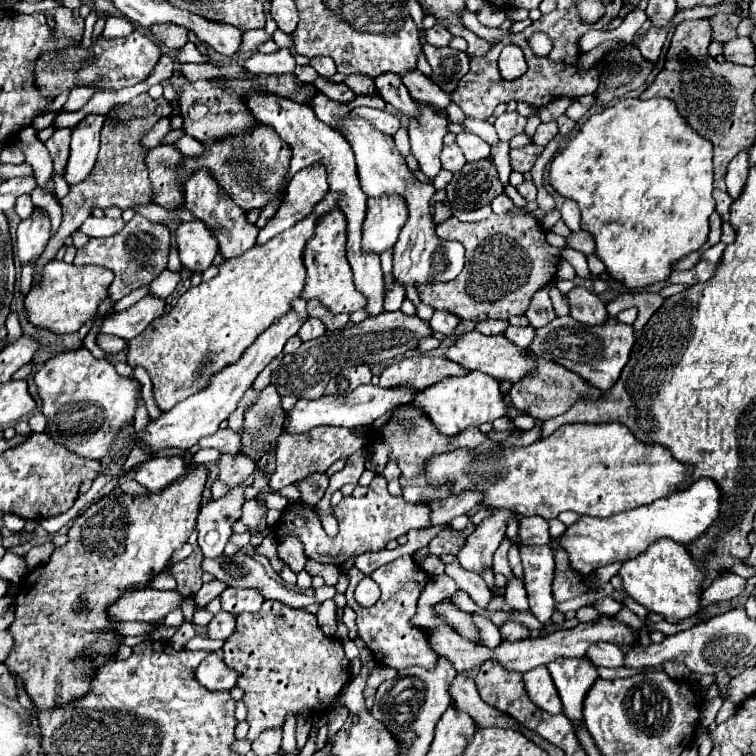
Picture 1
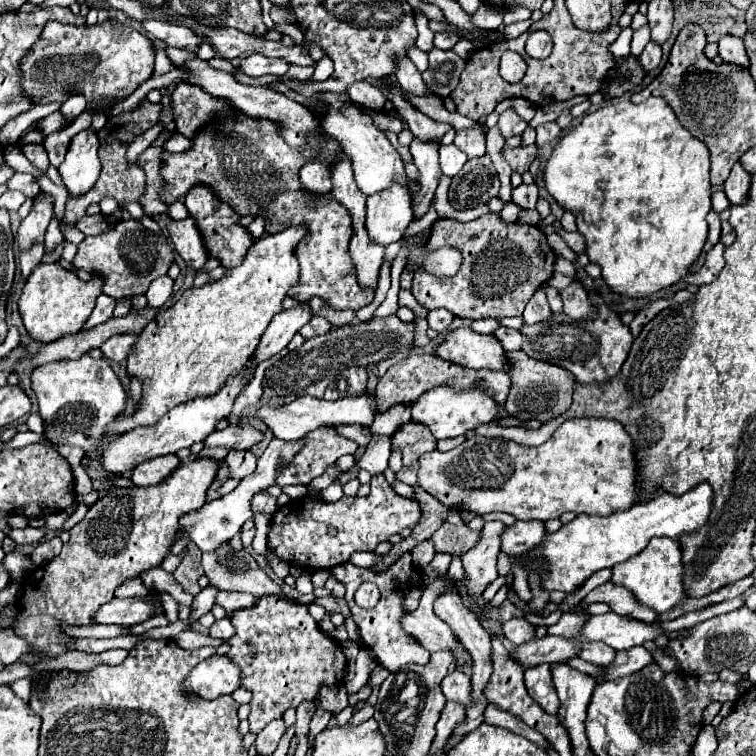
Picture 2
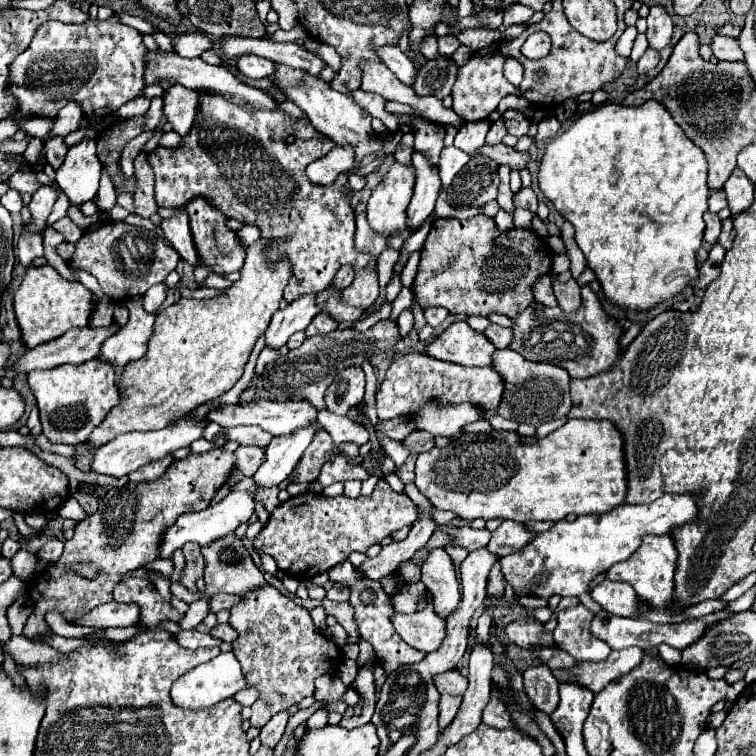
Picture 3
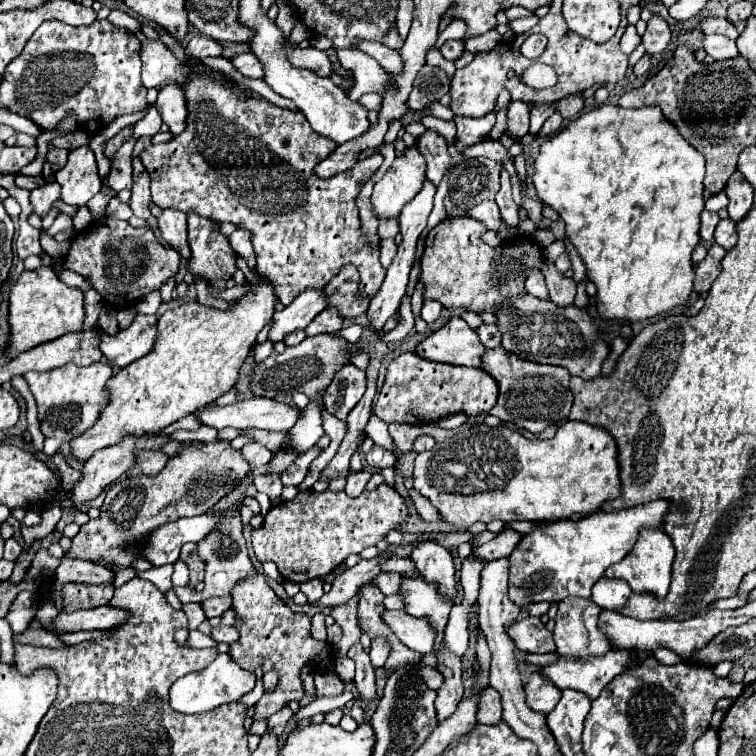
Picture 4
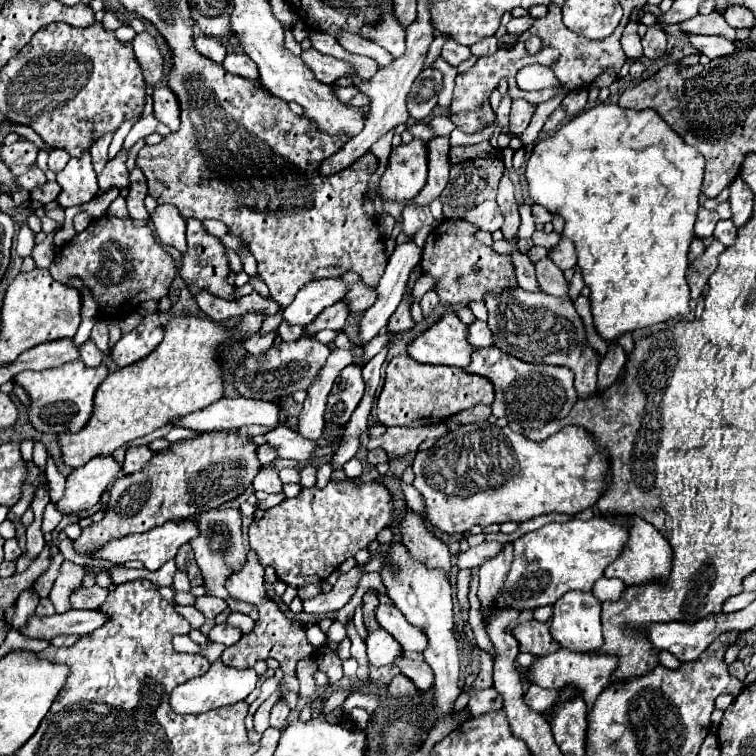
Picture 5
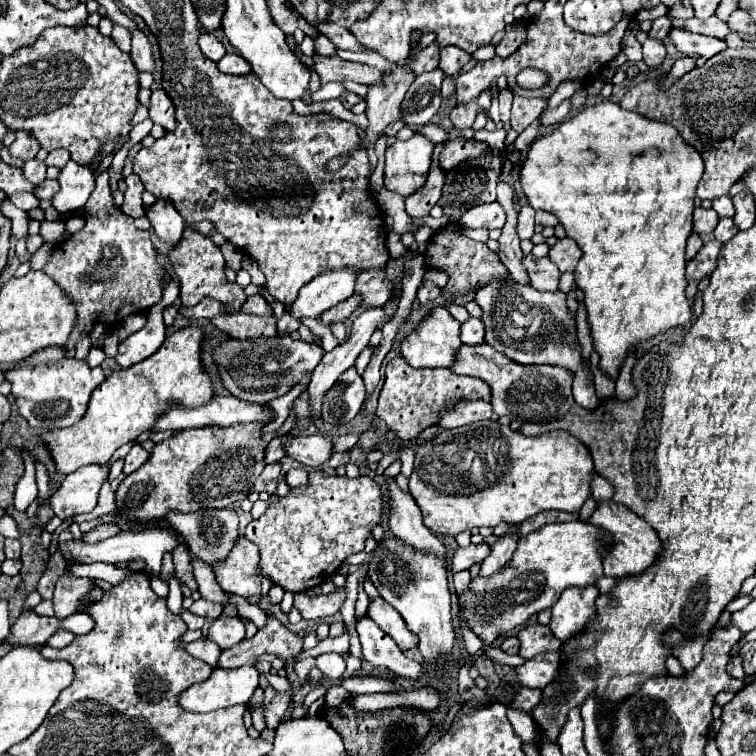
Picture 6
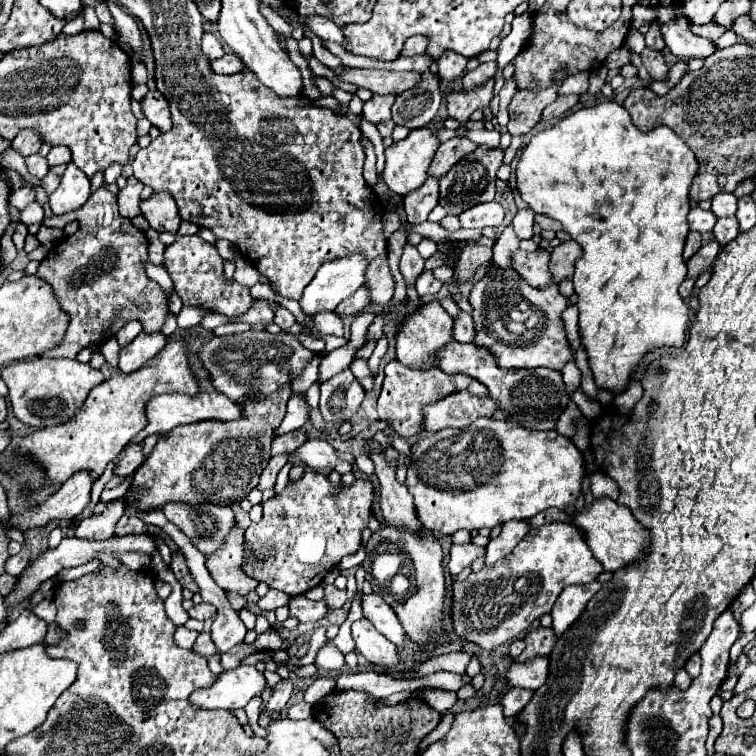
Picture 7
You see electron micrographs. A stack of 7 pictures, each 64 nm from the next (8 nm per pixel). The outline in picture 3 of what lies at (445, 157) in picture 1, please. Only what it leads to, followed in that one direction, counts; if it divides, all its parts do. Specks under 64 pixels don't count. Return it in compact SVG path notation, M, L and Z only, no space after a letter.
M448 146L442 150L442 158L440 158L439 175L442 180L441 190L448 190L452 178L462 170L462 166L470 160L468 154L464 154L462 150L458 150L456 146Z

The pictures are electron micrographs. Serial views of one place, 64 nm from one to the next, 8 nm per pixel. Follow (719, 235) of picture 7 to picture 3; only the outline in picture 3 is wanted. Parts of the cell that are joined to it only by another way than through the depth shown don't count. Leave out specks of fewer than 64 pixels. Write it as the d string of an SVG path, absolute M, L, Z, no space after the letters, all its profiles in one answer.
M728 218L728 220L722 220L722 232L718 236L718 244L728 250L732 248L732 242L734 242L734 228L732 228L732 218Z

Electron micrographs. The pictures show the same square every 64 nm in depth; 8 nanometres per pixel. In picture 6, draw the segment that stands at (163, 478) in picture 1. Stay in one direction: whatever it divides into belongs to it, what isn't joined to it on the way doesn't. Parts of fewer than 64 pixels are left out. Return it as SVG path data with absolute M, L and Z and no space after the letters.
M134 444L132 450L128 452L128 456L124 458L124 474L132 474L134 470L138 470L148 460L148 456L150 454L140 444Z

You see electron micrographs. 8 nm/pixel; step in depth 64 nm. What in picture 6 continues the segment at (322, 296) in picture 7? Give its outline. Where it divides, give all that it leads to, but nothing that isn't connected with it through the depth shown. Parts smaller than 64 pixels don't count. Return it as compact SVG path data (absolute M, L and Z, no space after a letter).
M340 268L340 270L326 270L318 274L312 282L302 286L296 302L292 304L294 318L318 318L322 312L330 310L332 306L340 304L342 300L354 294L356 268Z

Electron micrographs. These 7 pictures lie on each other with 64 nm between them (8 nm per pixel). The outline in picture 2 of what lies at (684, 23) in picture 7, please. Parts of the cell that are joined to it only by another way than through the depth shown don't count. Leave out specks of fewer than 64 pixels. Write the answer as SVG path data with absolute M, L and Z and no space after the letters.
M736 36L720 38L718 40L718 56L724 62L748 68L748 56L744 54L744 40L742 38L736 38Z

